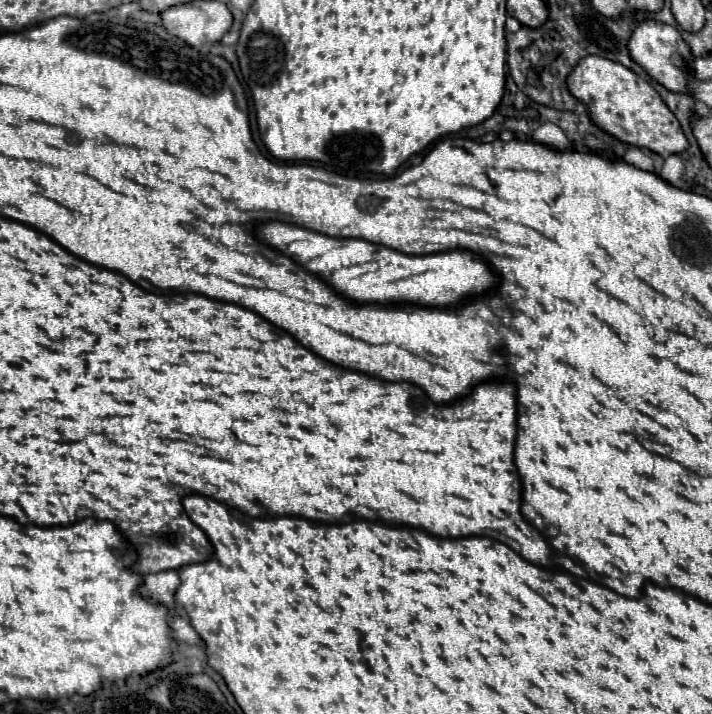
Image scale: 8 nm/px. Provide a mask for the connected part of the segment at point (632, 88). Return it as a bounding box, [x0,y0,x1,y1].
[566,55,688,157]

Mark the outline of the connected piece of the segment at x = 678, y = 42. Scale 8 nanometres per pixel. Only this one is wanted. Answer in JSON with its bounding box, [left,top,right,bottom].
[626,19,692,93]

